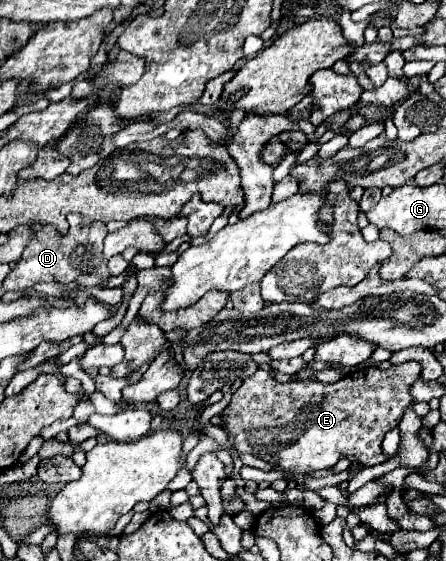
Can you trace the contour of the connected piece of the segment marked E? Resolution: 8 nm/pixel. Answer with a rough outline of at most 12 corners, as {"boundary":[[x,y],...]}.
{"boundary":[[415,360],[335,384],[259,370],[221,412],[289,476],[373,466],[413,404]]}

